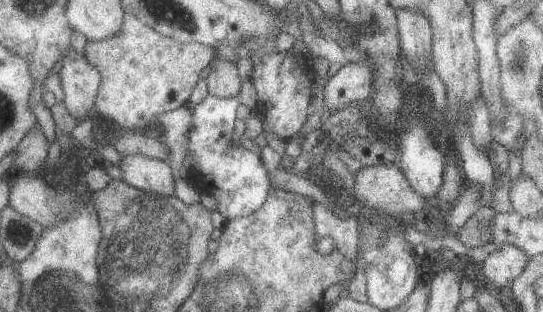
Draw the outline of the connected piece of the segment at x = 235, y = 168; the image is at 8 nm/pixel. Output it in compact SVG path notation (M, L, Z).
M209 94L204 101L197 105L191 105L194 114L192 131L189 131L188 144L188 162L189 162L189 178L192 185L200 192L213 195L217 200L217 210L226 219L236 219L248 217L250 214L256 213L268 201L272 192L271 172L264 164L261 154L248 150L242 145L233 146L230 144L230 137L235 135L235 122L238 118L238 108L241 104L240 97L224 99Z

